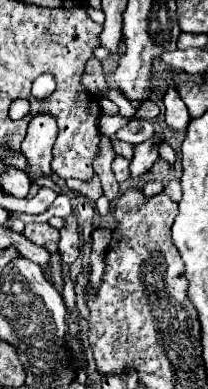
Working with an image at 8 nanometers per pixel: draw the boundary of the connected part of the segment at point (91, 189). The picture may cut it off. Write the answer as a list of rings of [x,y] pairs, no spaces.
[[[97,175],[91,177],[91,179],[85,179],[85,181],[81,181],[81,179],[67,179],[65,185],[67,185],[67,189],[80,193],[93,202],[103,195],[102,188],[99,187],[99,177]]]

